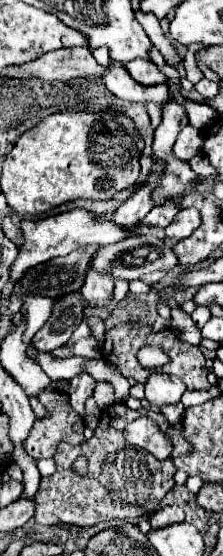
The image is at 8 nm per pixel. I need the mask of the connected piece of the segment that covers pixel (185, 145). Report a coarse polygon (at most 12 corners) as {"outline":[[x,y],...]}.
{"outline":[[187,125],[177,137],[173,153],[183,161],[199,155],[203,135]]}

